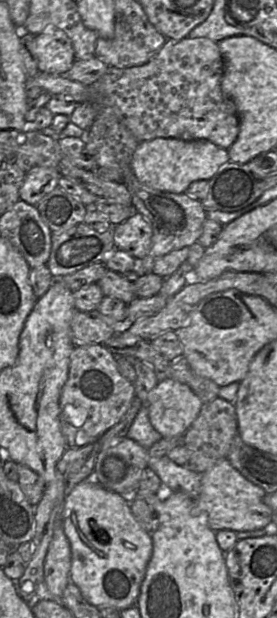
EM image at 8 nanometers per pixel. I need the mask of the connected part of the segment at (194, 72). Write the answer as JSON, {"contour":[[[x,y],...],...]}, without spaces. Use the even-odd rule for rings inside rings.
{"contour":[[[186,37],[179,40],[167,39],[159,52],[143,65],[126,68],[108,66],[106,73],[89,86],[73,81],[67,76],[40,71],[34,78],[27,77],[27,80],[34,79],[44,91],[51,95],[66,96],[67,100],[74,102],[87,100],[87,91],[93,86],[98,93],[97,111],[100,107],[112,107],[139,142],[158,137],[182,140],[206,139],[228,150],[238,137],[239,117],[233,100],[221,89],[223,73],[224,60],[218,43],[205,37]]]}

